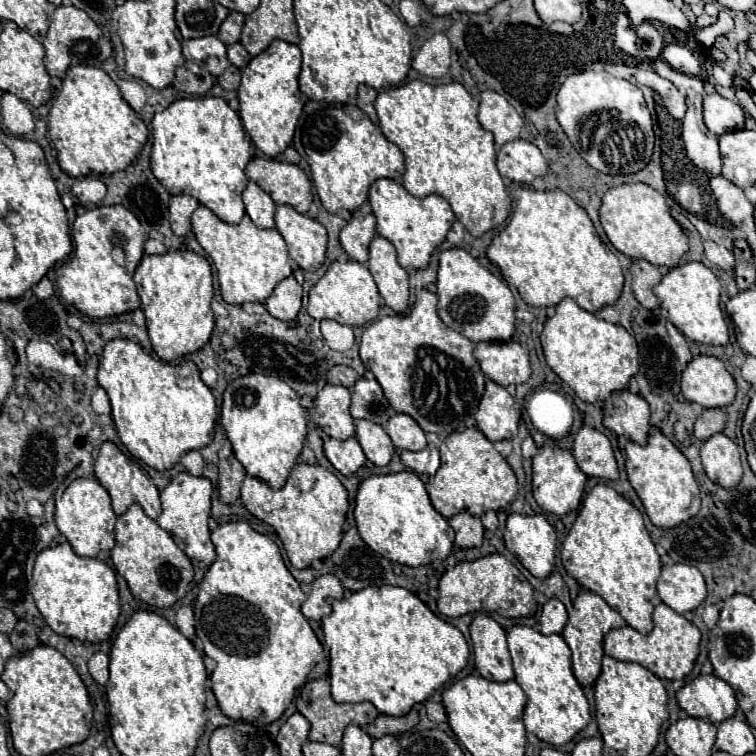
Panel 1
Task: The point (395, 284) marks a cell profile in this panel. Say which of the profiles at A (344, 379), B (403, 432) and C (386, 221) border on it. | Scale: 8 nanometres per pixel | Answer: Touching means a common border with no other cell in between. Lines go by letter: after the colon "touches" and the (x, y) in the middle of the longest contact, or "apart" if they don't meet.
A: apart
B: apart
C: touches (395, 249)

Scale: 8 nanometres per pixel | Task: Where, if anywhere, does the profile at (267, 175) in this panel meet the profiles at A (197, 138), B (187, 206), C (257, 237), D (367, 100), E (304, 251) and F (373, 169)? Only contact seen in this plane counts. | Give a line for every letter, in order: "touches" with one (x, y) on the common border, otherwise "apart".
A: touches (245, 169)
B: apart
C: apart
D: apart
E: touches (293, 208)
F: touches (312, 183)

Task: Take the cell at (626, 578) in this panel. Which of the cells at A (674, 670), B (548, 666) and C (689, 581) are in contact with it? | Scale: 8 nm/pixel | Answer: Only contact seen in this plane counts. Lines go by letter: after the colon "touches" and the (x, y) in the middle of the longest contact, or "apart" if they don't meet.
A: touches (652, 623)
B: apart
C: touches (656, 584)

